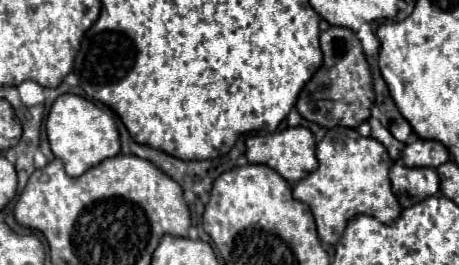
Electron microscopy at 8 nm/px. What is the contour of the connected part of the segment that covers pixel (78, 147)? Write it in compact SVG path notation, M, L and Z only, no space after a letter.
M62 94L54 100L46 118L46 132L50 148L54 156L64 162L68 176L80 176L88 168L120 152L120 138L114 120L106 112L102 112L94 102L76 94Z

